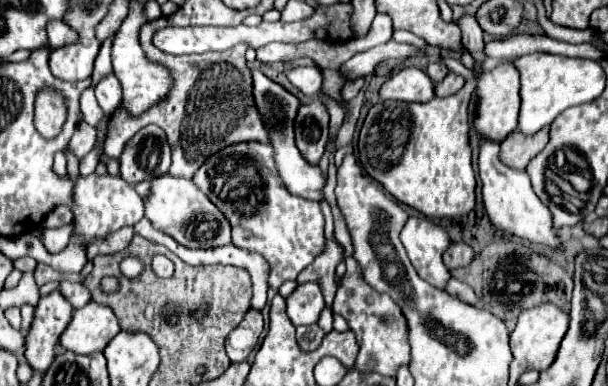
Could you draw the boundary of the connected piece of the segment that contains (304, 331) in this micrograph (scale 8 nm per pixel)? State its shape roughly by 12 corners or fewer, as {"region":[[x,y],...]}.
{"region":[[296,326],[302,350],[316,350],[324,332],[316,326]]}

